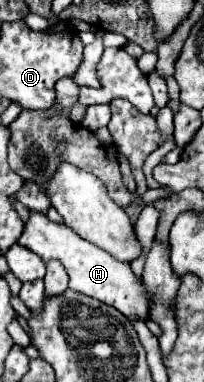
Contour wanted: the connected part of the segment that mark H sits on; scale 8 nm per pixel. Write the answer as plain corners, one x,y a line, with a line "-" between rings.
30,212
30,218
24,224
24,232
18,244
36,252
44,262
48,262
50,258
60,260
68,270
72,290
82,292
90,298
96,298
108,306
114,306
118,312
122,312
130,320
144,320
144,322
150,320
150,296
146,294
146,286
142,278
138,278
132,272
130,264
118,262
102,248
74,234
74,230
66,228
64,224
50,222
42,212

